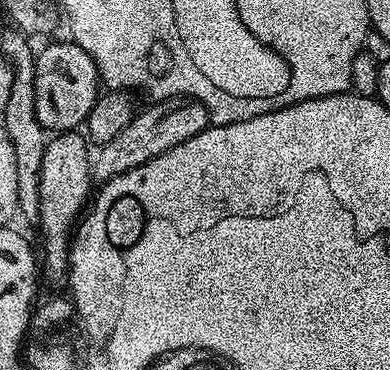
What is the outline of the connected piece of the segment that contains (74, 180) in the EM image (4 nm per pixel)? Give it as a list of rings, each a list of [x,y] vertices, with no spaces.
[[[78,130],[51,135],[46,141],[43,162],[40,163],[40,204],[36,223],[38,228],[42,227],[42,248],[46,251],[46,272],[50,276],[67,275],[72,233],[91,199],[90,184],[92,185],[92,152],[87,137]]]

